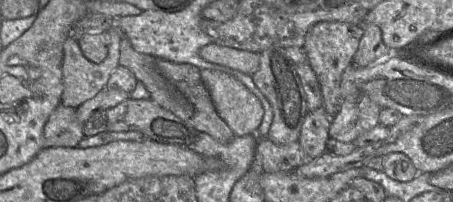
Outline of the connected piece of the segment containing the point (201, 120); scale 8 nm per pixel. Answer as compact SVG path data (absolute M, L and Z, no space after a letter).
M123 36L120 43L119 66L129 69L150 94L150 99L162 108L172 112L198 132L203 132L221 143L228 143L234 137L233 131L219 116L209 91L204 85L200 69L186 63L174 63L134 50L130 41Z

